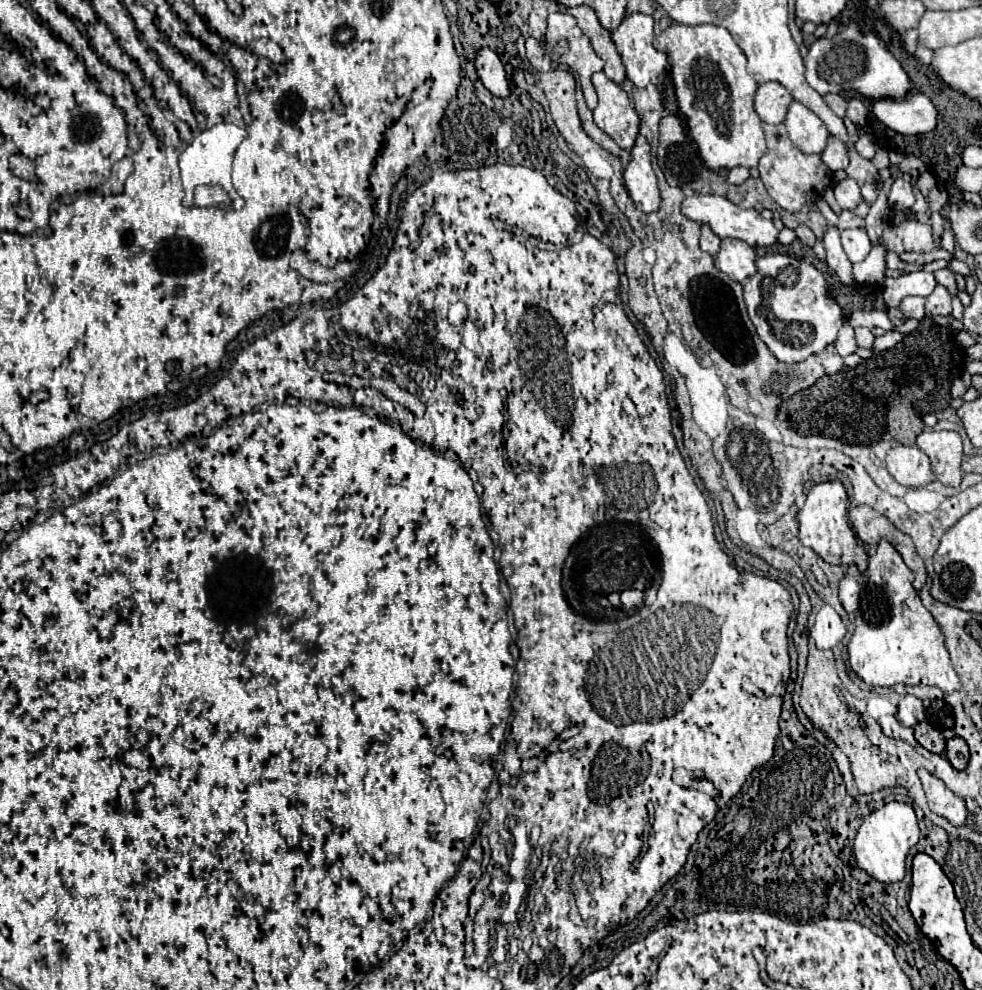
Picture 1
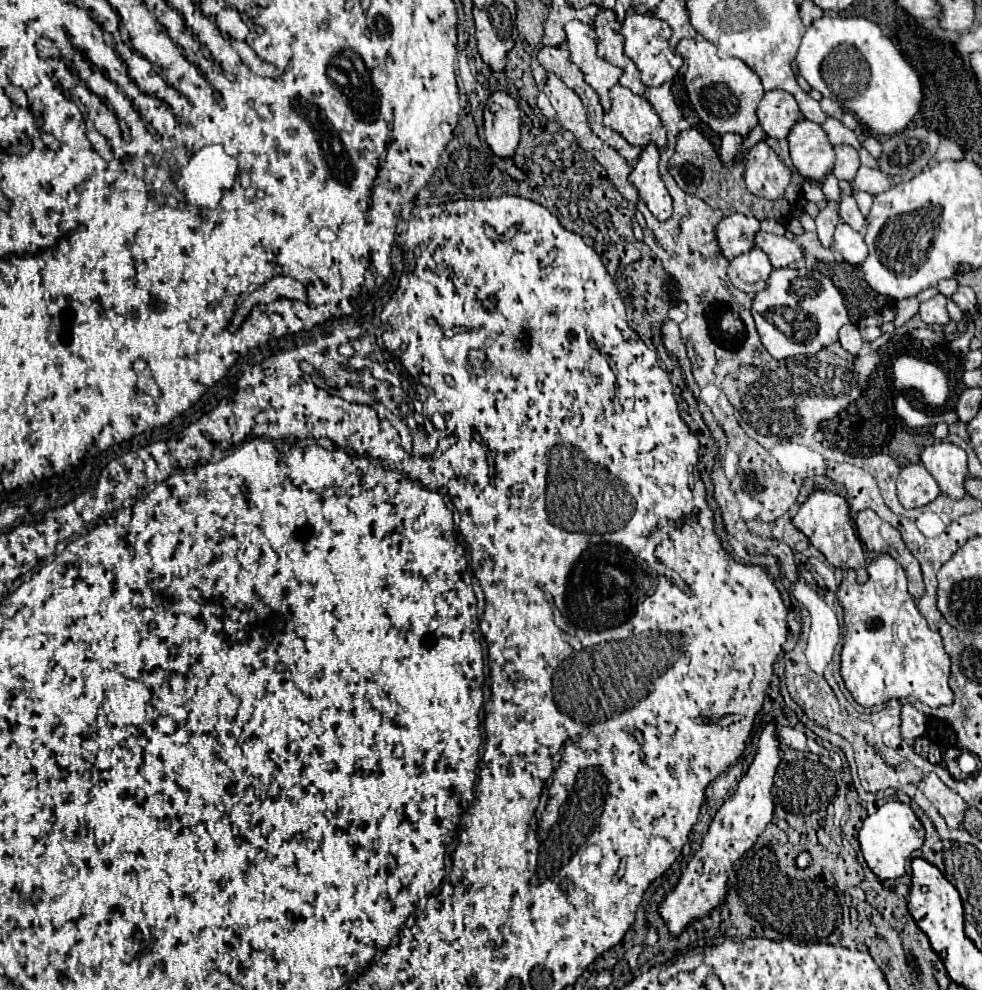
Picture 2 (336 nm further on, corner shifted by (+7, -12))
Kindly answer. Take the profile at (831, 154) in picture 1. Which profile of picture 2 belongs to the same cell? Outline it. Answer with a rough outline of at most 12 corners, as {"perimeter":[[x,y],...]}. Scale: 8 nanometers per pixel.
{"perimeter":[[836,145],[834,175],[854,181],[860,167],[858,151]]}

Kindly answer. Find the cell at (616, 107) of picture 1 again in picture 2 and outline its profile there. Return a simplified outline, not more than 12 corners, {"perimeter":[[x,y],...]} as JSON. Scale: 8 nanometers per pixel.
{"perimeter":[[616,85],[606,127],[630,145],[666,145],[664,125],[646,97]]}

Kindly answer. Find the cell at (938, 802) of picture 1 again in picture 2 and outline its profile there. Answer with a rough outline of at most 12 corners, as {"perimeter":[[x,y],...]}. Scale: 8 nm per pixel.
{"perimeter":[[928,773],[918,789],[950,829],[962,825],[966,803]]}

